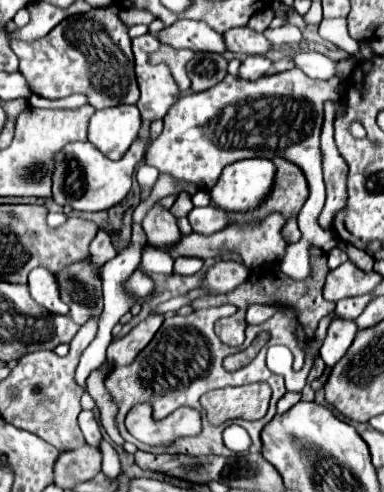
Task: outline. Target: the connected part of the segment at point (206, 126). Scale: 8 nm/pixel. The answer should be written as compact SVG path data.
M298 68L262 76L254 82L226 74L220 84L198 94L182 96L168 110L164 116L162 134L146 150L146 164L158 168L160 172L168 172L178 180L190 180L204 188L212 188L216 184L224 166L244 158L284 158L296 164L300 170L304 170L310 196L298 214L302 238L300 242L286 248L280 268L290 278L302 280L310 272L310 246L318 246L324 252L338 246L336 234L324 232L318 224L318 216L326 200L322 180L320 128L324 102L340 98L342 92L342 78L312 80Z

